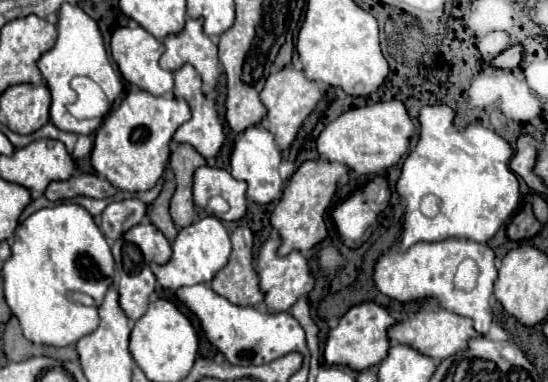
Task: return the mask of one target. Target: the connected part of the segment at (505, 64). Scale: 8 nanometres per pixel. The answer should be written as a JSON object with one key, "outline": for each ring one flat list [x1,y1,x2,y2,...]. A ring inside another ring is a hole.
{"outline":[[513,44,513,46,509,46,507,50,503,50,499,56,495,56,495,58,491,60,491,68,513,70,513,68,517,68,517,66,521,64,523,54,525,54,523,44]]}

